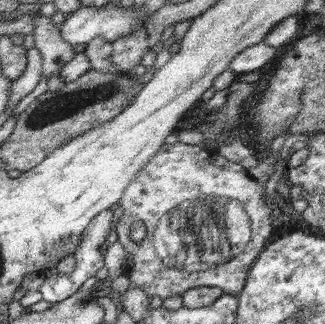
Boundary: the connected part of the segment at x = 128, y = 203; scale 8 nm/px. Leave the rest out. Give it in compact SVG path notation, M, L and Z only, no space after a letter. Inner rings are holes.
M177 141L175 144L165 143L149 161L148 169L139 171L139 174L133 177L133 182L129 183L128 190L124 192L124 196L119 202L123 207L123 215L119 218L115 226L115 232L117 232L118 242L123 245L127 257L129 257L130 264L129 270L127 270L129 271L129 274L127 274L129 282L143 289L149 298L158 295L161 300L169 296L184 294L185 291L191 291L192 288L197 287L217 287L223 289L223 292L227 294L240 294L240 292L244 290L243 284L245 284L245 278L247 278L247 272L250 271L249 268L251 268L251 264L256 262L255 258L261 256L266 250L265 244L267 244L267 240L269 240L271 234L273 234L273 216L271 216L273 210L267 206L263 194L265 194L265 188L263 188L259 182L255 182L255 180L247 174L247 170L245 170L244 165L241 163L235 163L235 161L225 159L220 153L205 149L200 144L185 144L180 141ZM138 220L145 223L147 234L143 241L136 244L130 238L130 230L131 224Z

